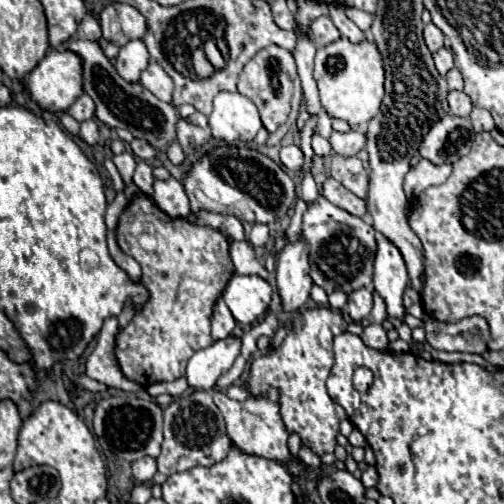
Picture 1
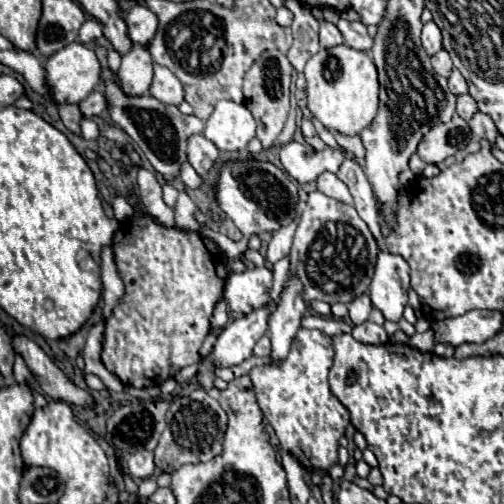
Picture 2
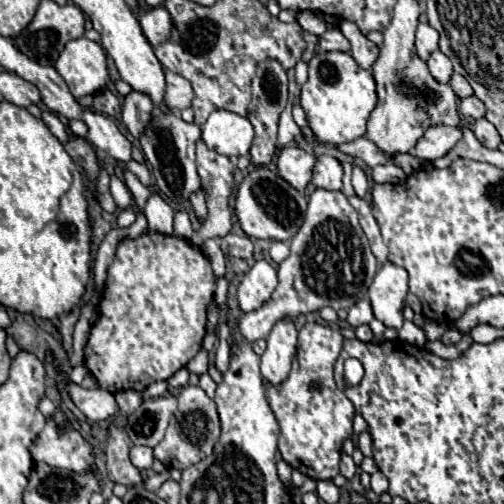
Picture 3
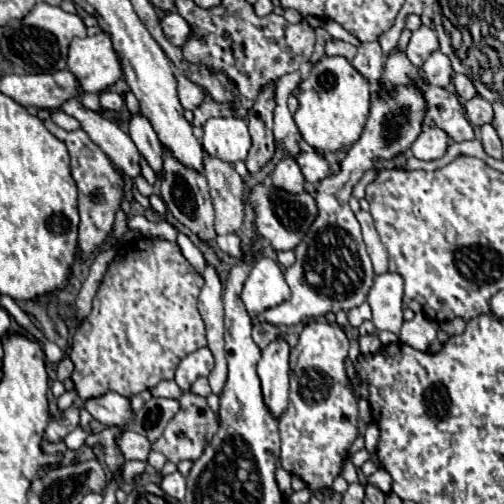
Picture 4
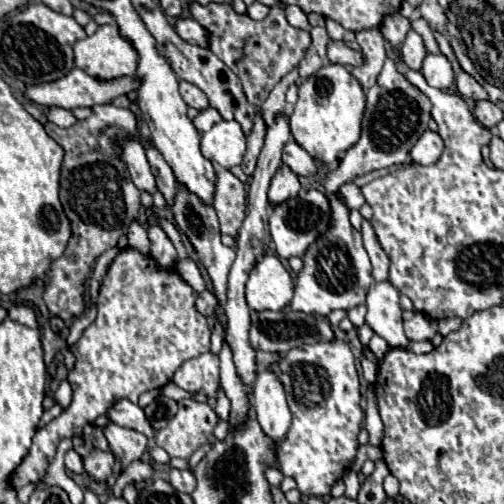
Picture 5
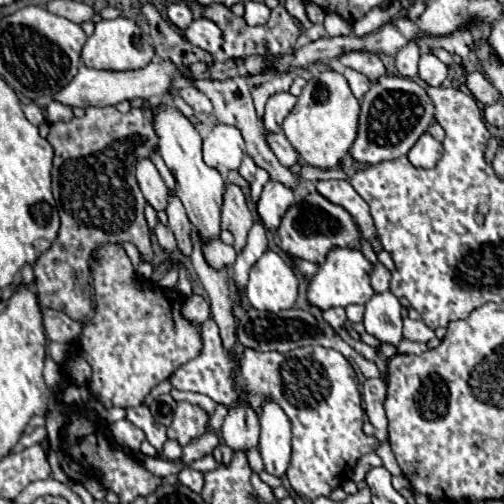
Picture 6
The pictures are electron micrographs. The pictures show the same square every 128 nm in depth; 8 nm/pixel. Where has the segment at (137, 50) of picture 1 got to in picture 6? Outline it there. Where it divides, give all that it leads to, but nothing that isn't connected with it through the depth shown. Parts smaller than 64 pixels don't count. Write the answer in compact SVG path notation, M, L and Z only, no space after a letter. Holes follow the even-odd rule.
M168 192L168 206L166 206L166 214L168 214L168 226L172 228L178 248L182 250L182 254L190 256L192 252L192 242L190 242L190 230L192 224L184 212L184 206L180 204L180 198L174 192Z

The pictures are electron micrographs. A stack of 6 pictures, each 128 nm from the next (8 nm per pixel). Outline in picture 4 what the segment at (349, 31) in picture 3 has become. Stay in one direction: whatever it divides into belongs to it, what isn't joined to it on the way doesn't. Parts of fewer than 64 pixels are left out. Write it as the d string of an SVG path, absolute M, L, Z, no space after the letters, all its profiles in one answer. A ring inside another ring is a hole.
M324 20L324 30L326 30L332 38L338 38L338 40L344 40L344 42L352 42L354 46L360 44L358 38L354 38L350 32L346 32L346 30L344 30L338 22L334 22L334 20ZM366 42L358 46L358 52L352 60L352 66L372 84L380 80L382 68L384 68L384 54L378 42Z

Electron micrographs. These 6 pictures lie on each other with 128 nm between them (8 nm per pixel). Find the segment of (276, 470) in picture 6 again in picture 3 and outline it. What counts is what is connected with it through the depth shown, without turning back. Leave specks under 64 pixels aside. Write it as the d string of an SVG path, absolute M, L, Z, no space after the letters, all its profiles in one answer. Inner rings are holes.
M280 318L268 334L268 348L262 354L260 372L272 384L280 384L288 372L292 358L296 354L296 322L290 318Z

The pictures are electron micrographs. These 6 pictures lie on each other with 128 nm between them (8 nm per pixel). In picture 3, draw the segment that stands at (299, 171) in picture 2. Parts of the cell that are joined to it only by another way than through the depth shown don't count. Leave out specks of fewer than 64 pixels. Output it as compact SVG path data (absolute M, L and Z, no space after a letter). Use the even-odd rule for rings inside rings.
M288 146L278 154L278 174L290 182L296 190L304 190L312 180L312 170L316 164L316 154L300 148Z

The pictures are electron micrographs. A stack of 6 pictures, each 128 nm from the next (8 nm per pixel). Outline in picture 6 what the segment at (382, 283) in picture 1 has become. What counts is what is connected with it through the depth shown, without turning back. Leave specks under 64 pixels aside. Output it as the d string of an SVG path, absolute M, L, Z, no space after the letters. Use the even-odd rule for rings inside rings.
M392 292L374 294L366 304L364 326L366 332L378 340L398 346L403 339L403 318L400 316L400 300Z

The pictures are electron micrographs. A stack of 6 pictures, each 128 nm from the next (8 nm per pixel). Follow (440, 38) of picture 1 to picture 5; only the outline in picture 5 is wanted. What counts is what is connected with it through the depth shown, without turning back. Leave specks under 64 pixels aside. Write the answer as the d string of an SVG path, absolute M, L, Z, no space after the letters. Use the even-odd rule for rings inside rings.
M410 30L408 36L406 36L406 40L404 40L402 56L404 56L404 62L406 62L412 70L420 70L420 68L422 68L422 60L424 60L424 56L426 56L426 46L424 46L422 36L416 34L414 30Z

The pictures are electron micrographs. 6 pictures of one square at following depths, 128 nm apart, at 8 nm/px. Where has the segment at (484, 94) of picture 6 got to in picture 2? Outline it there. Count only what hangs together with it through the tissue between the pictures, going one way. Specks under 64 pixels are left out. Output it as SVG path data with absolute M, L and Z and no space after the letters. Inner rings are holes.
M454 68L452 70L452 74L450 74L450 78L448 78L448 88L450 88L450 92L452 94L466 94L468 92L468 86L466 86L466 80L464 80L464 76Z

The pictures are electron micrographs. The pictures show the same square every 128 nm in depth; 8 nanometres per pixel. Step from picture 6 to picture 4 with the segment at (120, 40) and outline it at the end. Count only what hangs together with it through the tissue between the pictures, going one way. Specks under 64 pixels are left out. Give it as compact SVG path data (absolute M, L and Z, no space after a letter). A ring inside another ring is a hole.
M104 32L86 38L74 38L68 48L66 64L80 84L80 94L98 94L122 76L118 56L112 50L108 34Z

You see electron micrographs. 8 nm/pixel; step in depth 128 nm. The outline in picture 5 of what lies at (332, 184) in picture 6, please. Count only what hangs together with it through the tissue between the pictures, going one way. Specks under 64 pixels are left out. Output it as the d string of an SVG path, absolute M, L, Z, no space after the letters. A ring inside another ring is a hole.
M344 184L340 188L340 194L344 198L344 202L350 206L350 208L360 208L364 204L364 196L360 192L360 188L356 184Z

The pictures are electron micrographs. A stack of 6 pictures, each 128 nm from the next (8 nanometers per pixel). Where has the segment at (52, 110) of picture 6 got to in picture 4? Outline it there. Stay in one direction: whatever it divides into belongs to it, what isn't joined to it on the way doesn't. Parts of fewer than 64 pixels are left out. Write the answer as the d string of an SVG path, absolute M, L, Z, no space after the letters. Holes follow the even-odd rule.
M54 110L52 112L52 120L60 126L60 128L64 128L64 130L78 130L80 128L80 124L78 124L78 120L76 118L72 118L72 116L68 116L68 114L64 114L62 110Z

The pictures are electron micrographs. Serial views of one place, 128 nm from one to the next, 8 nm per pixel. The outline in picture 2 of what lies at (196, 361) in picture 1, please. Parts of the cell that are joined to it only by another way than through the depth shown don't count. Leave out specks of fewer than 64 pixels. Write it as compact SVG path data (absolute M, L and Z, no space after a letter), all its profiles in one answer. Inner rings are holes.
M266 304L252 314L230 322L218 336L212 352L206 360L214 368L232 368L242 364L246 358L252 356L252 348L256 340L266 332L268 318L274 310L274 304Z

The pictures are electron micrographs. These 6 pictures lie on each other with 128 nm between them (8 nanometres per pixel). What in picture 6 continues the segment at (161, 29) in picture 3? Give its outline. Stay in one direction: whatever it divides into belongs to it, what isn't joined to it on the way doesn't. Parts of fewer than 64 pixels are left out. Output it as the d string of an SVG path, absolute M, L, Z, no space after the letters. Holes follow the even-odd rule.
M198 18L194 20L186 30L184 36L188 42L192 42L194 46L200 46L206 52L212 52L216 56L220 56L220 46L222 46L222 32L220 28L206 18Z

